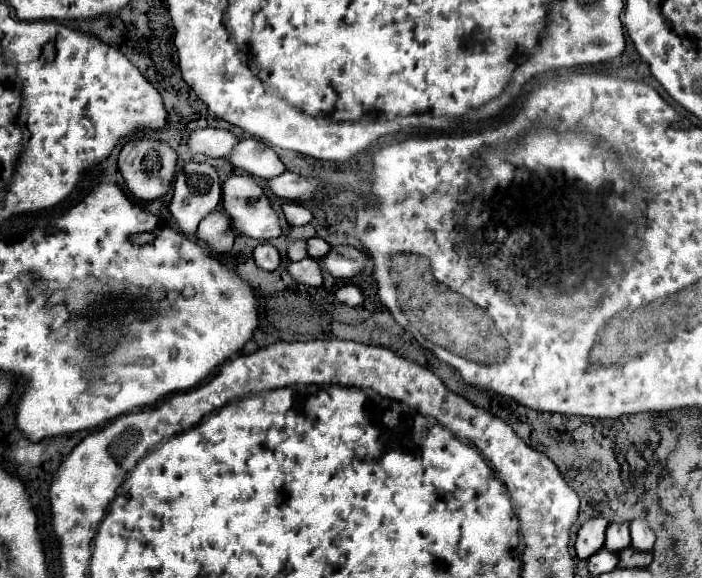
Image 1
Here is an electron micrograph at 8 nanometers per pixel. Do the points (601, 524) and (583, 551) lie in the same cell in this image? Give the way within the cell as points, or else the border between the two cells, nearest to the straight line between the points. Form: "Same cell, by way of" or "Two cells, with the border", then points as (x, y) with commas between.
Same cell, by way of (587, 549)

